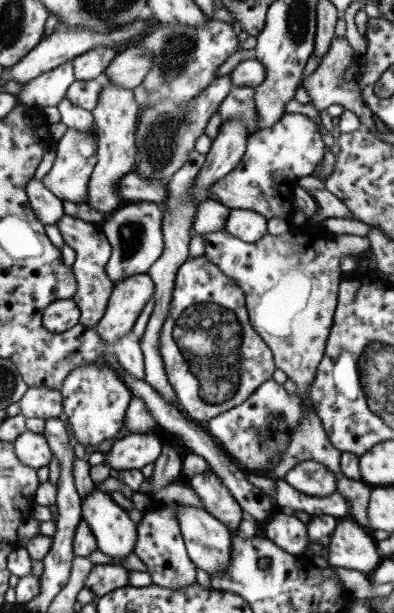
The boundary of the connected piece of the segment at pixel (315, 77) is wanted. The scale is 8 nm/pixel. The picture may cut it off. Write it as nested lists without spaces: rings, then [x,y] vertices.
[[[334,36],[330,40],[330,46],[325,50],[319,65],[313,69],[312,72],[307,70],[304,72],[301,79],[301,86],[304,88],[310,103],[314,106],[317,113],[327,109],[330,105],[336,104],[342,106],[344,109],[354,113],[360,120],[360,124],[364,130],[374,132],[374,123],[372,121],[371,111],[362,103],[359,86],[354,80],[345,81],[343,79],[343,72],[349,66],[350,58],[352,58],[352,48],[344,37]]]

